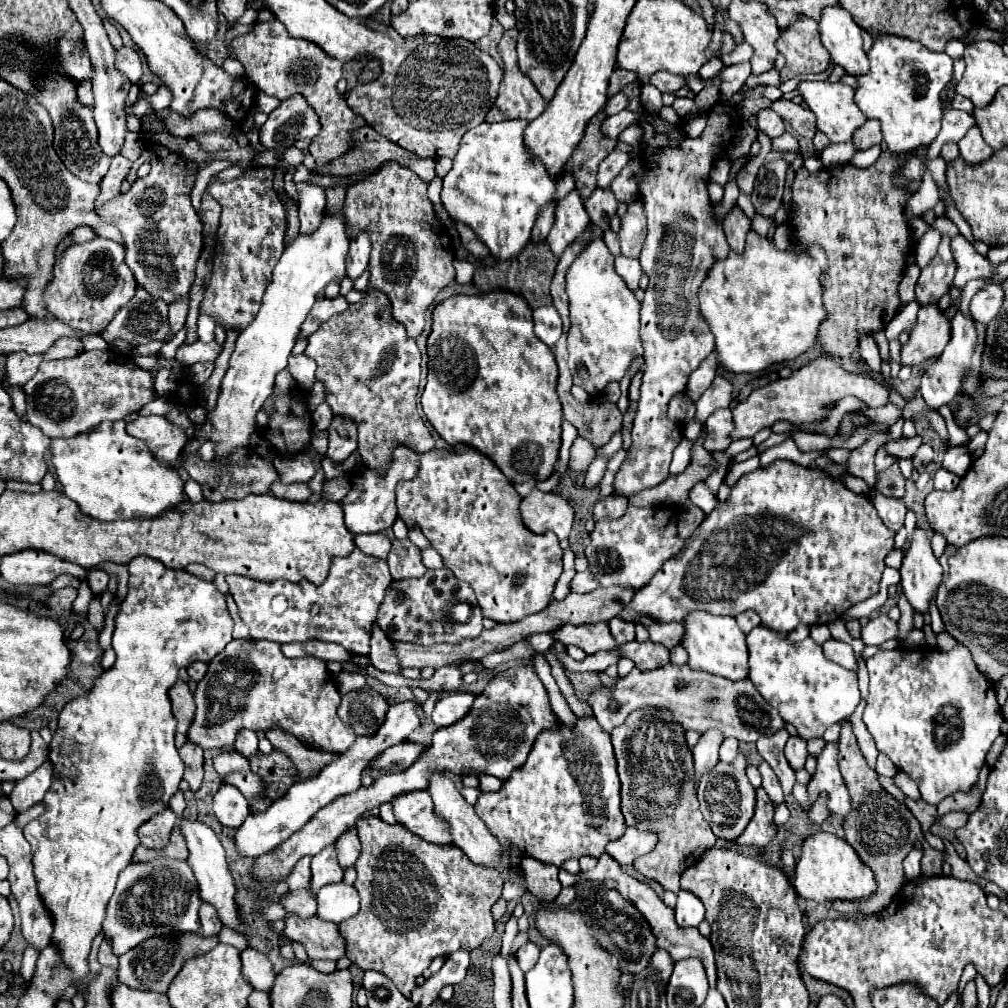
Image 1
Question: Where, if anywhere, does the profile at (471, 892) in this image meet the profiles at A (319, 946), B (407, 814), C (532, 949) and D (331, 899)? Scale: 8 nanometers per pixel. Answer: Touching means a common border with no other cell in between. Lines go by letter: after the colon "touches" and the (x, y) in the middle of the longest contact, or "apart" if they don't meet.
A: touches (343, 939)
B: touches (421, 836)
C: apart
D: touches (359, 907)

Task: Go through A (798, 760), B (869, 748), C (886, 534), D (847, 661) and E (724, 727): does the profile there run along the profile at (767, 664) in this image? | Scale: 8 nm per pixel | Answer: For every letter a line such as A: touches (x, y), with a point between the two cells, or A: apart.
A: touches (800, 736)
B: touches (855, 708)
C: touches (773, 630)
D: touches (836, 662)
E: touches (765, 699)

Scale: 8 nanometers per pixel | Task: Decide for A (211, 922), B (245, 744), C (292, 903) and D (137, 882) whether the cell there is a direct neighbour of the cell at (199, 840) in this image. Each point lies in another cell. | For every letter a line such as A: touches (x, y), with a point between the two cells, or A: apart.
A: touches (214, 910)
B: apart
C: apart
D: touches (195, 879)

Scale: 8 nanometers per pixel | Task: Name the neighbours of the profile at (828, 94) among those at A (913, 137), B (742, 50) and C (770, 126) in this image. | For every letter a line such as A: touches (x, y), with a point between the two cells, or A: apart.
A: touches (858, 106)
B: apart
C: apart

